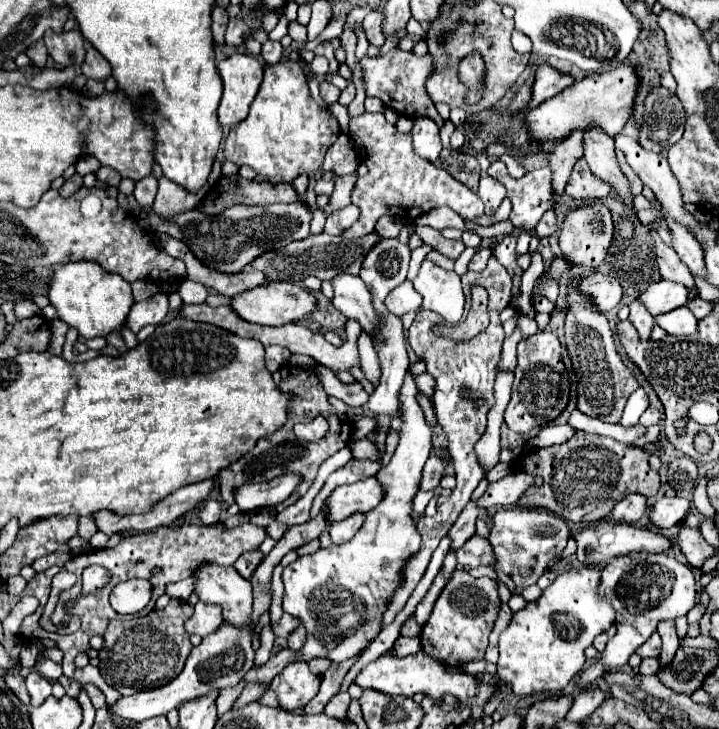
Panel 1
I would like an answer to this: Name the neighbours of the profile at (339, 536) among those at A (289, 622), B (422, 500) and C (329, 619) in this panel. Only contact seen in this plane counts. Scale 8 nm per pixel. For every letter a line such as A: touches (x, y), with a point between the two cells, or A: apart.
A: apart
B: apart
C: touches (353, 535)

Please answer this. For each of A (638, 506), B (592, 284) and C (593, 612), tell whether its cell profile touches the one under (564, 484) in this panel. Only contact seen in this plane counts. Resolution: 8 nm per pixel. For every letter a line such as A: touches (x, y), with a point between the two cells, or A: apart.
A: touches (624, 498)
B: apart
C: apart

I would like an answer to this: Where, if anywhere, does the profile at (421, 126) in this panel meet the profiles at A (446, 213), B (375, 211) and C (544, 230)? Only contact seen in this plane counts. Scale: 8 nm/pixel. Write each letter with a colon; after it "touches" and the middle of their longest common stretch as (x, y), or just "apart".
A: apart
B: touches (418, 152)
C: apart

